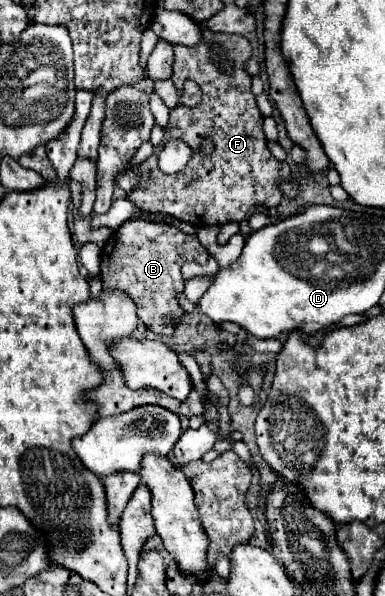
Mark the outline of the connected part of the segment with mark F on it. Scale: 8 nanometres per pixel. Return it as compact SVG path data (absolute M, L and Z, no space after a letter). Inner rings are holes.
M204 30L204 40L198 46L174 46L174 74L172 74L172 82L176 84L176 88L182 88L182 82L186 78L192 78L194 82L198 82L198 86L204 90L204 100L194 106L176 106L170 110L170 122L164 130L164 138L180 138L184 140L188 146L192 146L194 156L190 158L190 162L184 166L184 170L176 172L176 174L164 174L156 160L158 160L158 152L164 146L164 142L156 148L156 152L144 162L146 168L140 168L140 164L128 164L128 168L124 172L120 172L116 176L116 186L120 186L126 194L126 198L130 202L134 202L140 210L144 212L152 212L152 214L166 214L166 216L174 216L178 220L190 222L190 224L226 224L232 220L242 222L250 210L250 206L254 204L266 204L268 208L274 208L280 204L282 200L282 190L278 188L276 180L288 180L290 178L290 168L286 162L278 162L266 148L266 136L262 132L262 114L256 106L256 98L250 90L250 82L252 78L248 76L248 72L244 72L244 62L250 56L250 42L244 36L238 34L216 34L216 32L208 32ZM212 46L220 46L220 52L232 60L232 72L224 72L214 60L212 60ZM202 136L210 136L216 144L216 150L212 156L202 156L198 152L200 148L200 138Z

